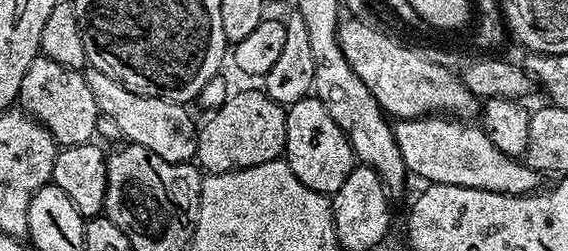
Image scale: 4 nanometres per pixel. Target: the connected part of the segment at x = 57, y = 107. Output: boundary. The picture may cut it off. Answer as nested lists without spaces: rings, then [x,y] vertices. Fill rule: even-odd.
[[[42,56],[37,57],[33,64],[29,64],[29,72],[25,72],[21,80],[17,102],[32,118],[43,123],[60,147],[85,144],[96,137],[100,112],[97,100],[93,100],[93,92],[89,92],[86,73],[70,70]]]

